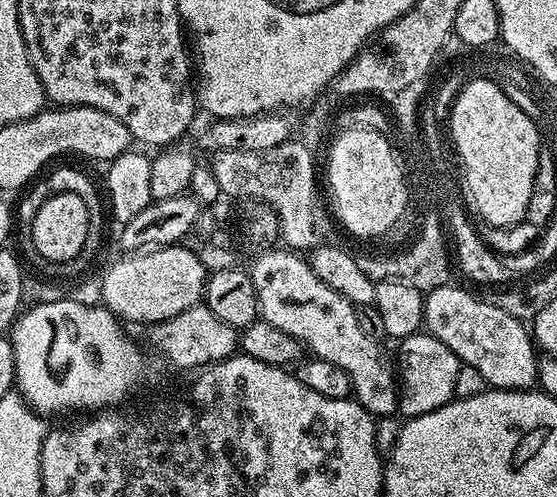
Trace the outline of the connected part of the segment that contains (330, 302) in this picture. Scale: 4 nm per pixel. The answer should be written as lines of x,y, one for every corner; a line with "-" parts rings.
286,247
275,248
260,252
263,254
256,259
255,266
249,269
258,316
273,323
273,327
280,331
285,331
285,335
297,339
308,354
333,363
333,367
341,367
341,371
345,371
351,380
354,400
368,409
372,417
390,418
400,401
397,365
392,354
390,357
380,342
361,331
355,306
349,299
337,295
329,283
321,283
321,279
317,279
306,256

